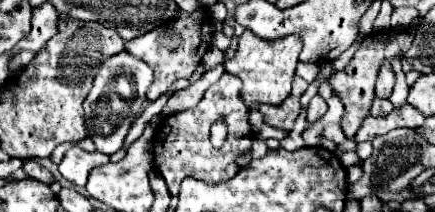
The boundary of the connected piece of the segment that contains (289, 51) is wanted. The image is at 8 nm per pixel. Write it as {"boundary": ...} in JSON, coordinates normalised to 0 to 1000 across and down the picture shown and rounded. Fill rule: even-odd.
{"boundary":[[[563,142],[549,179],[549,226],[536,274],[515,269],[510,241],[497,222],[480,231],[464,274],[462,302],[474,335],[503,307],[503,292],[517,302],[517,330],[549,358],[559,387],[554,443],[563,491],[646,491],[664,434],[669,434],[669,368],[678,349],[678,302],[692,245],[692,179],[678,160],[664,160],[655,179],[632,179],[632,189],[605,189],[591,179],[577,142]]]}

